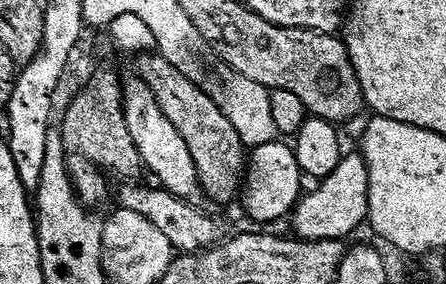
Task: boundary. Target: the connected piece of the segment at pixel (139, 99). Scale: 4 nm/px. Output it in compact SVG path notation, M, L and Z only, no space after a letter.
M138 77L132 79L123 84L122 96L126 106L126 131L134 141L141 164L146 164L158 176L157 184L172 195L187 199L201 198L202 184L198 179L187 144L184 143L180 133L172 127L168 117L160 111L160 105L156 103L155 96L147 88L146 82Z

